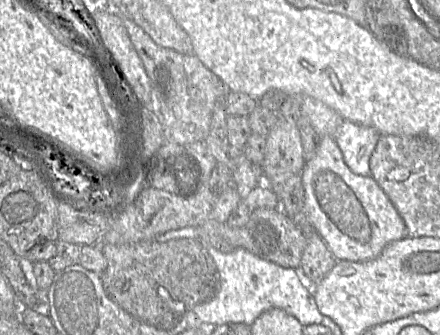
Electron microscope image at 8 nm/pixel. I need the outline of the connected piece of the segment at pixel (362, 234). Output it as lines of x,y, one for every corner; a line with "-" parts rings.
321,137
315,156
305,162
300,174
305,193
305,214
337,261
372,260
391,242
407,237
405,223
389,197
372,176
357,175
348,167
333,137

